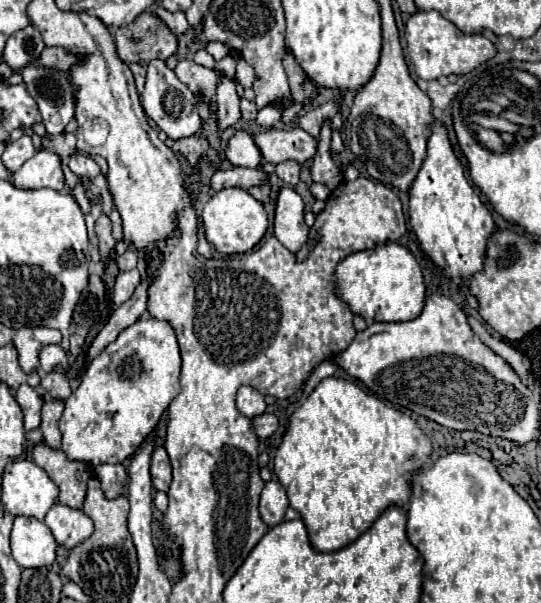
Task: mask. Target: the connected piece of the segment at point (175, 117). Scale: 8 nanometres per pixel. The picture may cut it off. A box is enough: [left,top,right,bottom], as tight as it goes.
[140,60,202,140]

